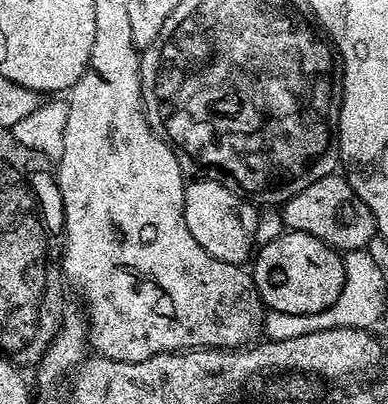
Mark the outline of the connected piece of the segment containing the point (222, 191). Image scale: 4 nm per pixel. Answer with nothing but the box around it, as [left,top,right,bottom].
[183,180,258,266]

